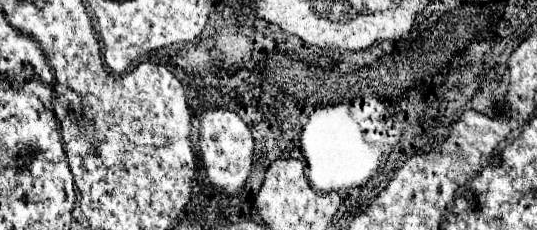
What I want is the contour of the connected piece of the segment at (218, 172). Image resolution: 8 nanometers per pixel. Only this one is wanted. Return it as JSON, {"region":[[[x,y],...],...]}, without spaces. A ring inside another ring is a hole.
{"region":[[[214,109],[202,115],[202,125],[200,125],[202,161],[212,185],[222,189],[226,195],[234,195],[244,187],[252,171],[252,149],[254,149],[252,133],[236,113],[226,109]],[[218,119],[220,119],[220,125],[218,125]]]}

